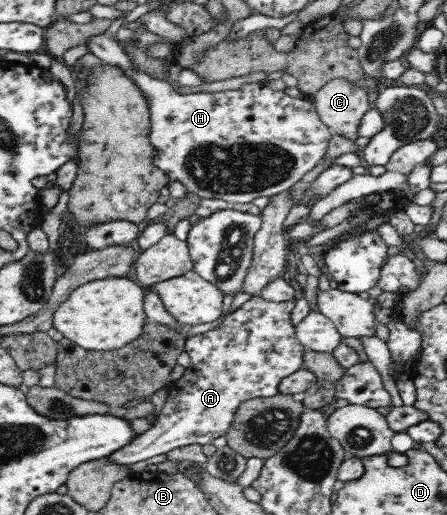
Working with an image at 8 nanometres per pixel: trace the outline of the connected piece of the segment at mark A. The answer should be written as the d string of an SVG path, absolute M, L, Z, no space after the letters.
M253 296L239 309L227 314L214 328L192 335L185 343L185 351L191 356L191 367L185 369L178 381L170 385L162 409L158 412L155 425L143 434L135 436L127 445L114 451L109 458L117 464L131 465L157 455L163 455L193 443L210 443L215 437L229 432L234 411L241 402L253 398L277 395L278 385L288 375L301 369L304 345L300 343L294 327L290 324L290 315L297 299L275 303L265 298Z

